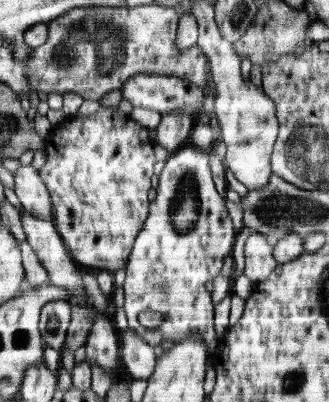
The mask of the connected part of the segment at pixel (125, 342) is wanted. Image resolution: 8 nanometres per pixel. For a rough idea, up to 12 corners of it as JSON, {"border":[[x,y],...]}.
{"border":[[132,328],[119,330],[124,367],[134,379],[150,378],[154,347]]}

